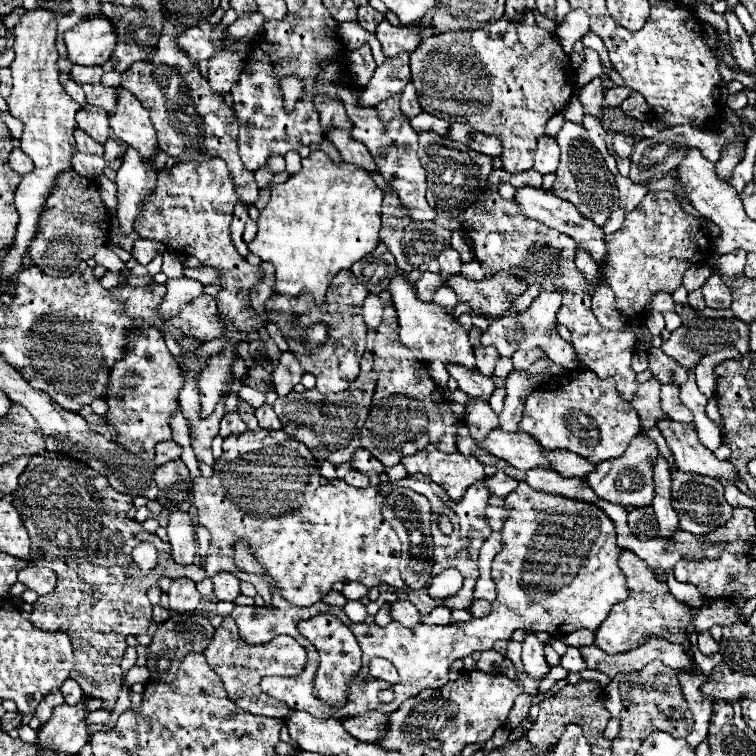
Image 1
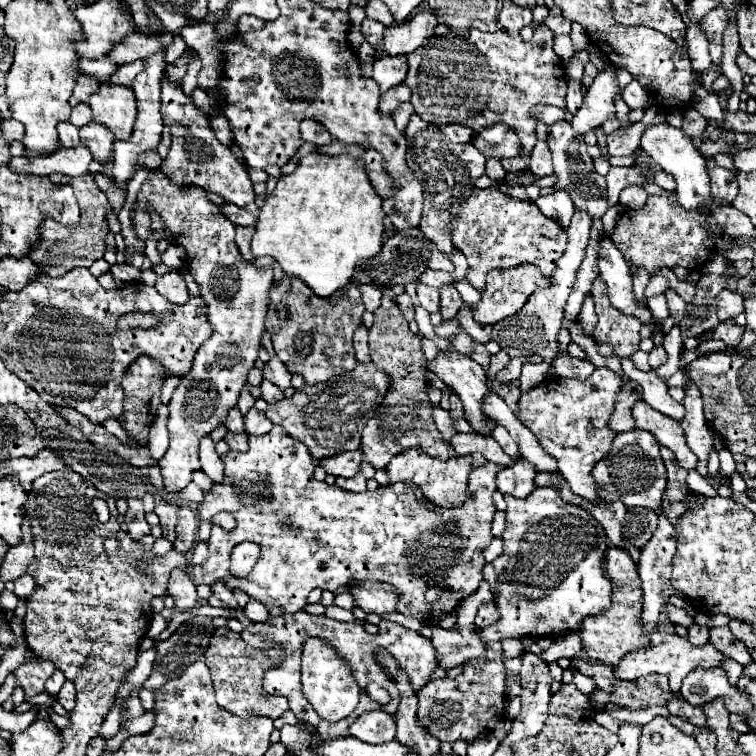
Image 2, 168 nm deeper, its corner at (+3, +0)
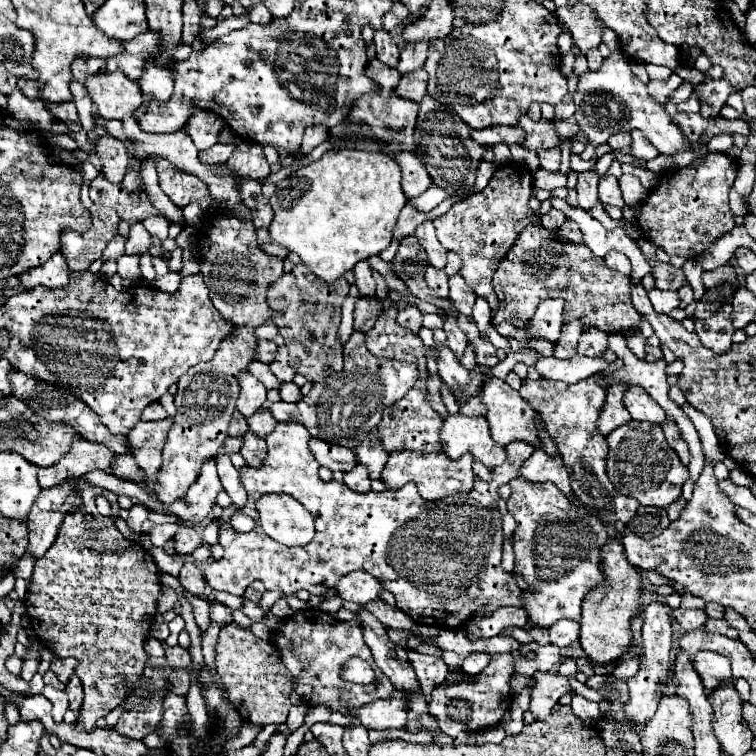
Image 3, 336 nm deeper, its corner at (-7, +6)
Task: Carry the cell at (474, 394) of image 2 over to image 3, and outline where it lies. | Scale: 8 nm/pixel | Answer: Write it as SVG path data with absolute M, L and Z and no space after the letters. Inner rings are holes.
M486 376L478 388L478 398L482 400L482 404L486 404L486 420L490 424L490 432L492 432L492 438L500 444L500 446L506 446L508 442L512 440L524 440L532 446L540 446L540 440L538 440L538 432L536 432L536 424L534 424L534 416L536 416L536 410L524 402L524 398L518 394L518 390L510 388L504 380L496 378L496 376Z

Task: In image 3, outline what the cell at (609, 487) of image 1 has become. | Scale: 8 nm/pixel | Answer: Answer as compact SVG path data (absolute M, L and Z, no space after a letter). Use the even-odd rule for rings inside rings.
M630 420L606 436L610 452L606 458L606 474L616 490L636 498L644 506L668 508L682 494L682 484L688 480L688 468L682 466L678 454L668 446L662 426L652 422Z

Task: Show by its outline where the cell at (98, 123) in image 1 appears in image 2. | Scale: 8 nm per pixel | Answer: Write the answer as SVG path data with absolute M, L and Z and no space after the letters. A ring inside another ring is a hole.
M90 122L80 128L80 140L92 152L92 158L96 162L100 162L100 164L110 162L114 136L112 136L112 132L108 132L108 128L100 128L100 124Z

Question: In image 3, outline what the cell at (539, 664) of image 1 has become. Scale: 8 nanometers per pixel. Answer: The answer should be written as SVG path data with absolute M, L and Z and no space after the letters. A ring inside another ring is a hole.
M536 672L530 698L530 712L534 714L536 720L546 718L552 706L558 704L558 700L562 698L562 694L570 690L572 688L566 676L560 676L558 672Z

